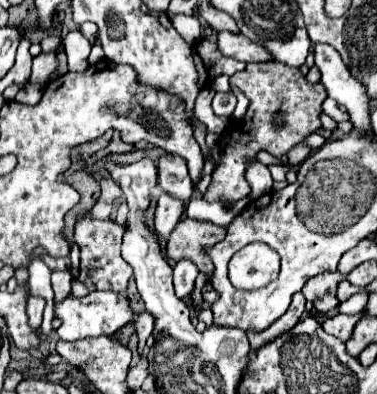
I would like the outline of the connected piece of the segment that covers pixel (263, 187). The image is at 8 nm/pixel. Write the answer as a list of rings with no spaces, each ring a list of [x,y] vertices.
[[[254,162],[254,166],[250,166],[250,170],[246,172],[246,180],[252,188],[250,198],[252,200],[258,199],[265,193],[272,191],[273,179],[267,166],[260,162]]]

